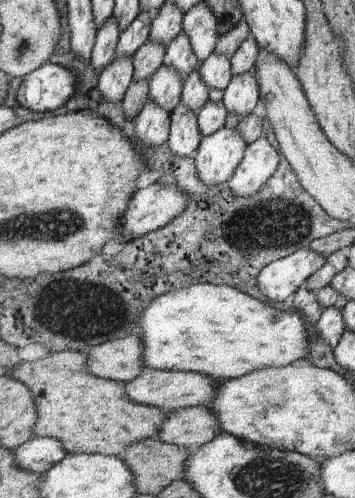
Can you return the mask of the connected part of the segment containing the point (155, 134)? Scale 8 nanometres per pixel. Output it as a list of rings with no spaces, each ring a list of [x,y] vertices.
[[[149,100],[135,118],[136,138],[146,148],[158,148],[168,140],[171,125],[171,113],[167,109],[160,108],[160,104],[154,104]]]

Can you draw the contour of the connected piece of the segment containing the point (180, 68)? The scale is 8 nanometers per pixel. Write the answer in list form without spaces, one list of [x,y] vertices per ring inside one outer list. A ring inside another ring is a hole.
[[[184,30],[168,44],[163,64],[166,64],[168,68],[174,68],[183,81],[186,80],[188,74],[192,74],[196,70],[196,66],[200,65],[198,58],[192,52],[190,38]]]

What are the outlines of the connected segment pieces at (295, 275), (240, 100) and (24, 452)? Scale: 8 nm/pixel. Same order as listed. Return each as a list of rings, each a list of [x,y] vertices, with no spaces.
[[[307,247],[285,256],[282,260],[275,260],[264,268],[264,276],[260,276],[260,292],[268,300],[282,302],[290,294],[295,294],[311,274],[318,272],[326,259]]]
[[[252,66],[248,72],[232,75],[232,80],[224,89],[223,102],[227,112],[246,116],[256,108],[261,98],[261,84],[256,73],[256,66]]]
[[[36,436],[14,452],[16,460],[20,460],[20,468],[28,468],[28,472],[48,472],[50,466],[56,466],[68,454],[63,450],[60,440]]]

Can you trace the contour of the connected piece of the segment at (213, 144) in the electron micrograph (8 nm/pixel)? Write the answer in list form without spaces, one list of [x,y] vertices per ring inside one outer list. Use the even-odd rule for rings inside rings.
[[[226,128],[201,138],[194,156],[196,170],[204,184],[222,184],[230,180],[243,162],[247,144],[238,134],[238,128]]]

